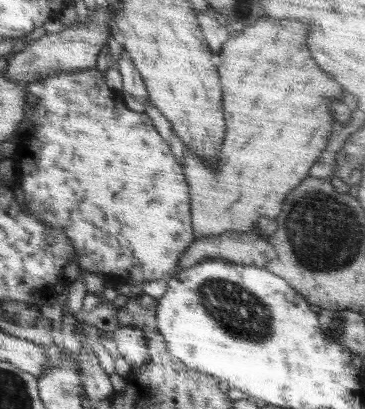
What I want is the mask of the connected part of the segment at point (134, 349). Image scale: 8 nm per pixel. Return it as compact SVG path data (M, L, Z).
M136 325L119 326L113 336L120 356L132 371L148 362L148 339Z

